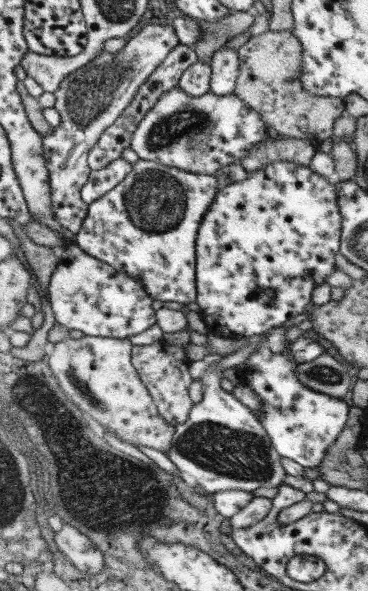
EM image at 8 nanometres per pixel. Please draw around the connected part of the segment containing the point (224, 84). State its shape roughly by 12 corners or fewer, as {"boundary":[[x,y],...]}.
{"boundary":[[238,50],[213,54],[209,93],[234,93],[240,70]]}

